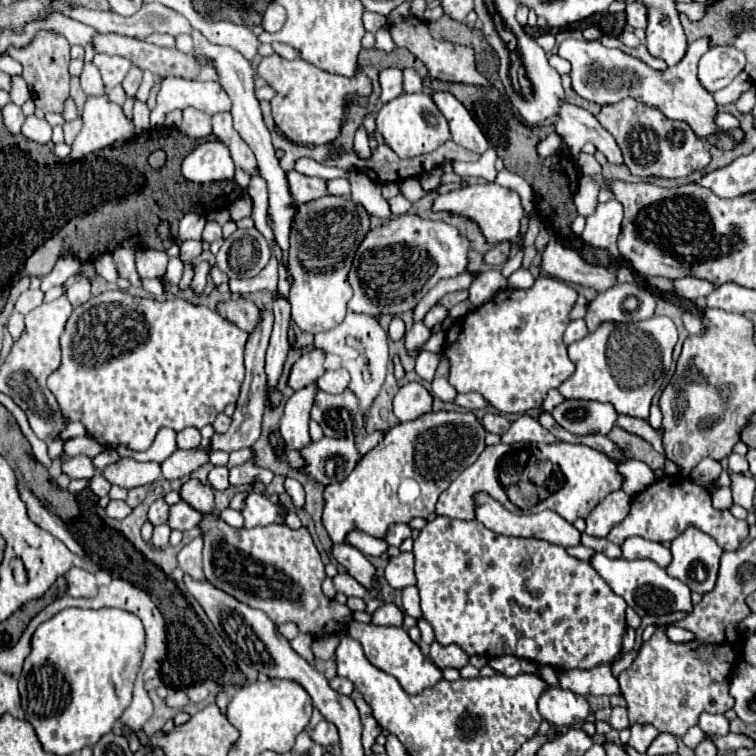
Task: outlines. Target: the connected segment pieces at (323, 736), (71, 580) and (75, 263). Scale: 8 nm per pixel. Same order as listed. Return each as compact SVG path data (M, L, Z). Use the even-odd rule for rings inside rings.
M321 719L317 723L317 727L311 733L311 739L323 747L327 745L339 745L339 735L337 735L337 727L333 723L329 723L327 719Z
M73 567L67 573L67 585L73 597L95 597L97 595L97 581L95 581L95 575L89 571Z
M61 257L61 259L55 263L53 271L43 277L41 289L47 291L47 289L53 287L53 285L65 283L69 277L73 277L73 275L79 271L79 265L81 265L81 261L79 261L77 257Z

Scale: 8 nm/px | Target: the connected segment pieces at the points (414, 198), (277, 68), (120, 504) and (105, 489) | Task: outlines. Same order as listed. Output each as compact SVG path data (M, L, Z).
M405 179L405 183L399 183L401 187L401 195L407 197L411 203L417 203L421 197L425 197L427 193L421 189L417 179Z
M279 55L263 57L257 67L257 75L275 89L275 97L271 99L271 113L277 127L289 141L301 145L333 143L341 135L341 127L349 109L353 105L367 107L369 95L373 91L371 79L363 69L357 69L353 77L343 77L321 71L303 59L287 60Z
M111 501L105 511L111 519L125 519L133 509L125 501Z
M95 475L95 477L89 479L89 487L91 487L91 491L93 491L97 497L103 497L103 495L109 493L111 483L109 483L103 475Z

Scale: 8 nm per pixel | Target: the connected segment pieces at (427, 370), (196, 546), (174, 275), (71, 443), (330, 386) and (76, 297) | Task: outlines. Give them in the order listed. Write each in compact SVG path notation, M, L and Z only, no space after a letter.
M423 351L419 357L417 357L417 375L425 381L431 381L433 375L435 375L435 369L437 369L437 355L435 353L429 353L429 351Z
M201 534L199 537L195 537L193 541L189 541L179 553L177 553L177 563L179 563L179 569L201 581L203 579L203 567L201 567L201 549L203 549L203 539Z
M171 257L167 273L165 273L165 281L167 283L179 283L181 273L183 273L183 261L179 257Z
M73 437L65 445L65 453L67 455L87 455L87 457L95 457L95 455L103 453L105 449L109 449L109 447L103 447L93 437Z
M335 369L335 371L325 371L323 377L319 377L317 387L325 393L343 393L349 385L349 373L345 369Z
M81 279L67 289L67 299L71 301L73 307L79 307L81 303L89 301L89 297L91 297L91 285L87 279Z

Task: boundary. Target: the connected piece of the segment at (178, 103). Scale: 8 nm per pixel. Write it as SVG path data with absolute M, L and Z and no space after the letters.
M167 77L157 93L157 105L151 111L151 129L165 125L165 115L173 109L195 107L207 115L229 111L229 95L217 81L187 81Z

